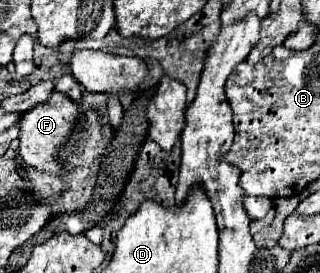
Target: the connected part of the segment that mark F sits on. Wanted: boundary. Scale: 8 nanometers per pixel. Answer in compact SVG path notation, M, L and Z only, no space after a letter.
M51 91L49 101L35 105L33 109L25 111L19 121L19 155L27 165L33 165L37 169L45 169L51 173L63 173L63 169L55 163L55 153L59 151L61 143L69 137L77 117L81 115L81 109L65 95L59 91Z

